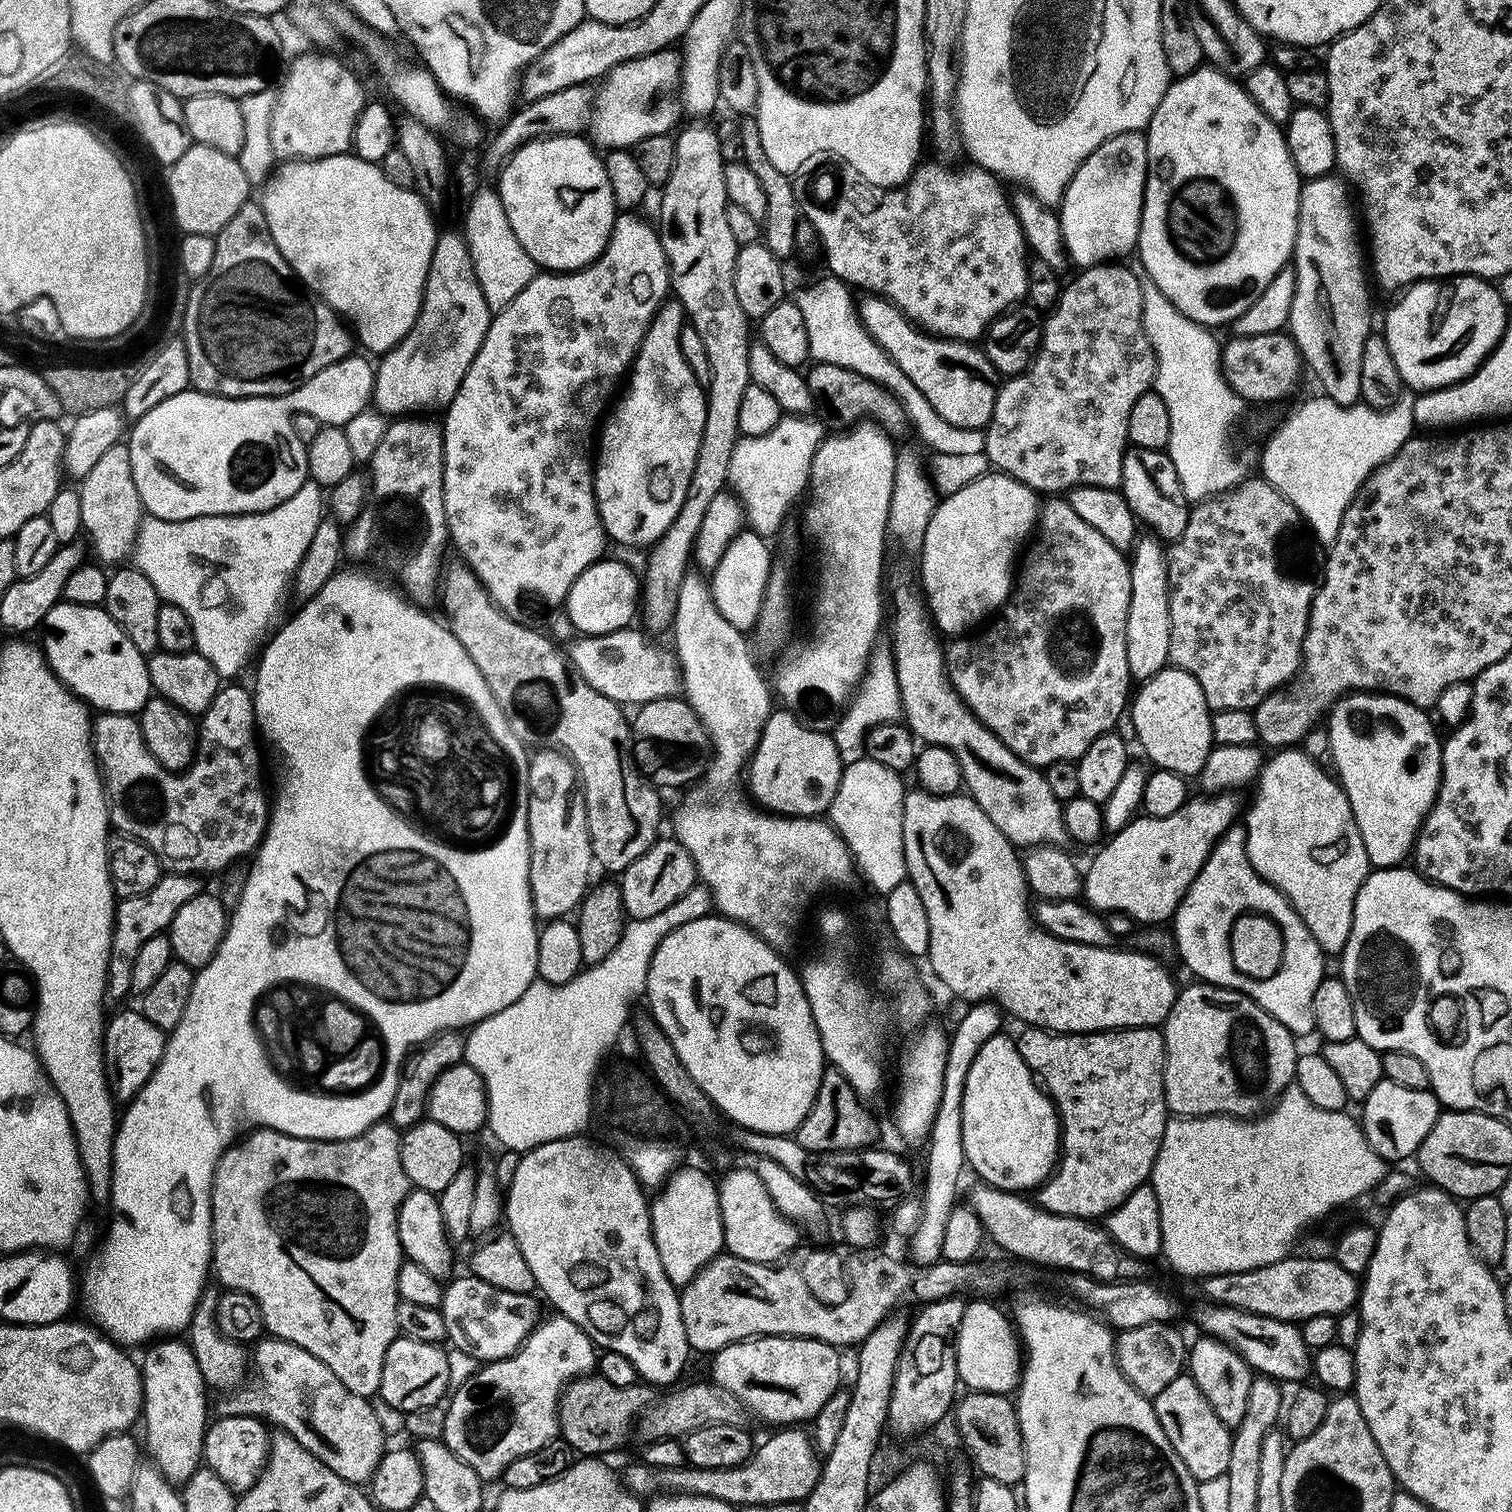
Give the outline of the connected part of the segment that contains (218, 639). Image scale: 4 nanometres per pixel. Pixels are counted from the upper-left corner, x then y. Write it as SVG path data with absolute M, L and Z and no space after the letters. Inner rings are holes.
M309 482L303 484L289 500L265 512L247 512L244 516L199 516L198 518L190 518L189 520L157 520L155 518L148 518L141 523L140 532L136 535L134 566L142 574L146 574L146 578L150 578L154 590L160 595L163 603L178 606L178 610L182 610L190 618L192 642L195 651L201 652L212 663L214 670L221 678L236 678L236 675L247 666L248 659L252 656L252 651L254 651L254 656L258 645L265 639L269 629L273 627L272 619L275 618L276 611L279 610L280 603L284 600L284 591L290 588L290 585L293 583L298 566L310 546L310 538L314 538L314 530L318 530L318 526L320 525L322 519L322 513L320 511L325 511L325 508L326 500L322 495L320 485Z

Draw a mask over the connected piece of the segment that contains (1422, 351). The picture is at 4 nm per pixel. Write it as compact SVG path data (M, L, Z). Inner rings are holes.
M1478 276L1420 280L1417 284L1409 284L1397 296L1400 297L1384 316L1382 335L1390 346L1390 354L1394 354L1394 366L1398 366L1401 381L1407 387L1409 384L1420 392L1431 392L1433 388L1449 388L1472 375L1499 346L1510 321L1509 305L1501 296L1499 287Z

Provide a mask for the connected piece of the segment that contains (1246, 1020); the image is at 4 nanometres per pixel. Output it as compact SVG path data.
M1192 982L1189 988L1181 987L1176 993L1176 1001L1170 1010L1170 1014L1162 1025L1164 1034L1164 1097L1168 1103L1169 1113L1181 1116L1234 1116L1237 1118L1255 1118L1265 1111L1279 1097L1285 1088L1293 1083L1296 1075L1296 1049L1297 1041L1290 1030L1278 1022L1262 1006L1249 1000L1246 994L1236 992L1232 988L1218 988L1215 984Z

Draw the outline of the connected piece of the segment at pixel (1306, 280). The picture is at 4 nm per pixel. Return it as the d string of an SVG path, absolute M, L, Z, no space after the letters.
M1336 174L1309 179L1300 189L1298 230L1294 253L1296 289L1286 328L1296 342L1296 348L1301 354L1307 371L1309 368L1313 372L1313 377L1316 378L1322 375L1360 375L1362 346L1373 331L1372 300L1368 297L1370 280L1366 275L1366 256L1362 251L1362 240L1361 237L1360 240L1356 237L1358 216L1357 213L1356 216L1352 213L1352 204L1354 208L1349 185Z

